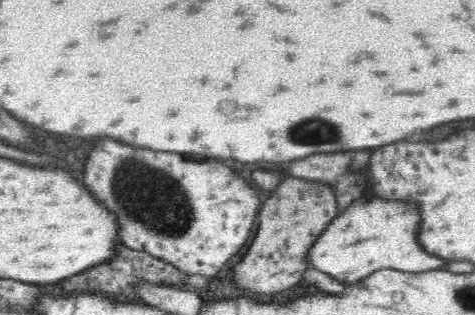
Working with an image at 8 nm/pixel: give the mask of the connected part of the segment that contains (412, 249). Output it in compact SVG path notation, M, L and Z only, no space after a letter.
M366 197L354 200L337 218L334 218L319 234L316 244L308 253L307 263L325 272L348 286L364 279L376 270L391 268L403 272L425 272L440 269L447 259L427 253L418 242L417 232L421 224L421 212L413 201L397 201L383 198Z

